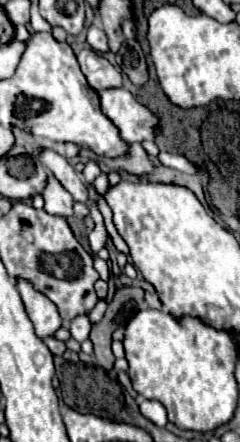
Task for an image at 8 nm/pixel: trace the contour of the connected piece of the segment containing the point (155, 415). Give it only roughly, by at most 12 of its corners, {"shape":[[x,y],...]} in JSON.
{"shape":[[144,400],[140,412],[156,426],[166,426],[166,408],[158,400]]}

